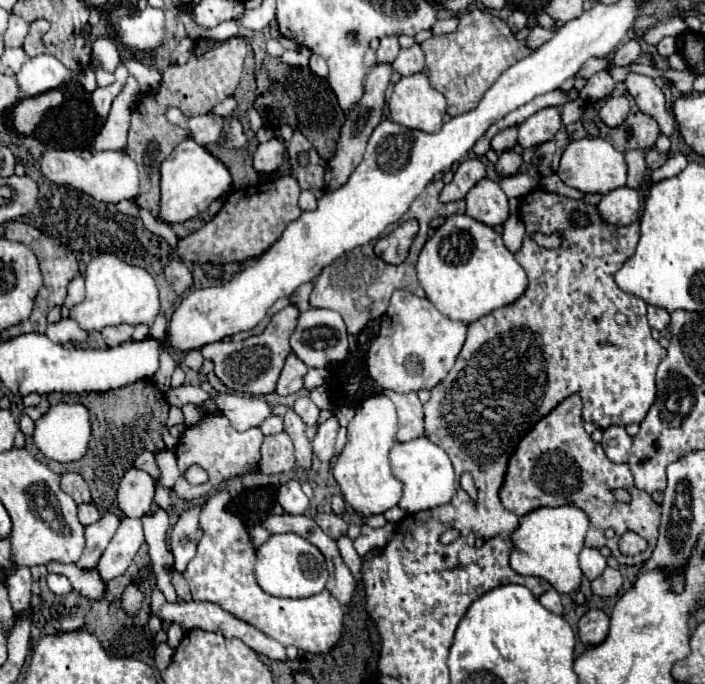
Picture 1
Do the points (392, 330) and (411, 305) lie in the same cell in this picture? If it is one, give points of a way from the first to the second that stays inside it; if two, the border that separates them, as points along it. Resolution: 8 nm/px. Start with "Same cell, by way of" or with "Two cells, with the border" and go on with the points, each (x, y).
Same cell, by way of (401, 319)

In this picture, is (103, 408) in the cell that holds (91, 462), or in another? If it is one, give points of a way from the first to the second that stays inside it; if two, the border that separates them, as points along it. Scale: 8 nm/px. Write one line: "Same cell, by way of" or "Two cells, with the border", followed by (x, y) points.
Same cell, by way of (100, 451)

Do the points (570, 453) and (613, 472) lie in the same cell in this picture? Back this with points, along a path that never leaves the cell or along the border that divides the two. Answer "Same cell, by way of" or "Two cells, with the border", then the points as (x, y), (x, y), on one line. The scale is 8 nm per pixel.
Same cell, by way of (579, 455), (604, 476)

